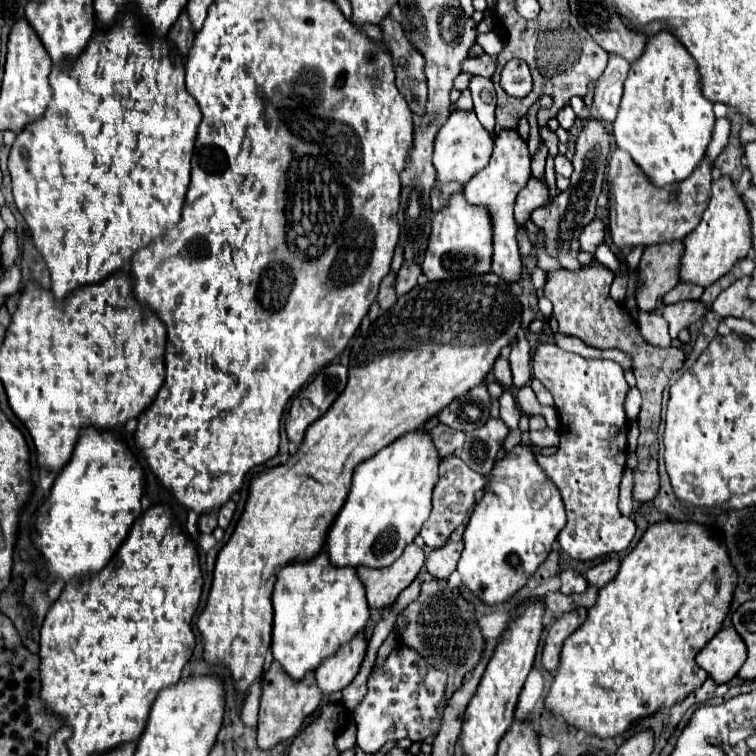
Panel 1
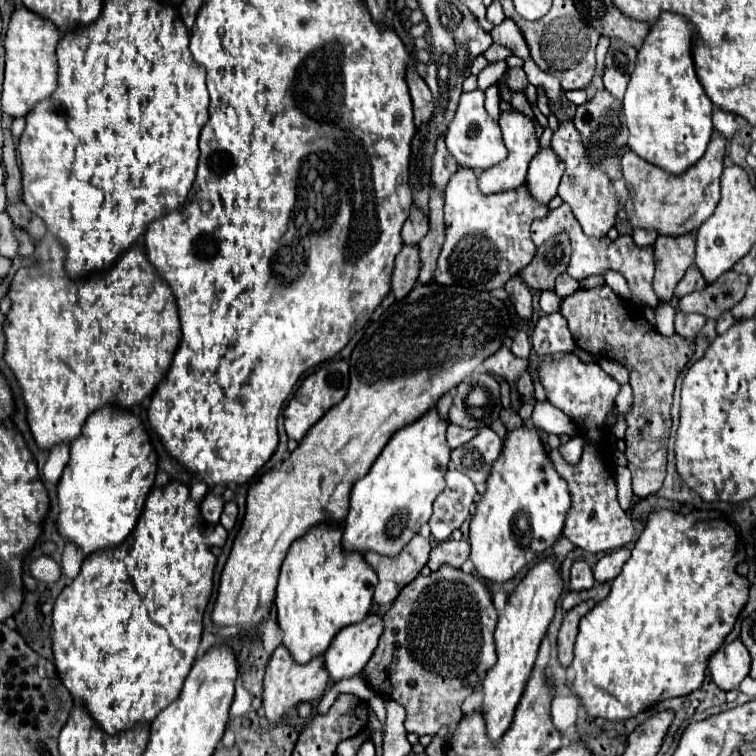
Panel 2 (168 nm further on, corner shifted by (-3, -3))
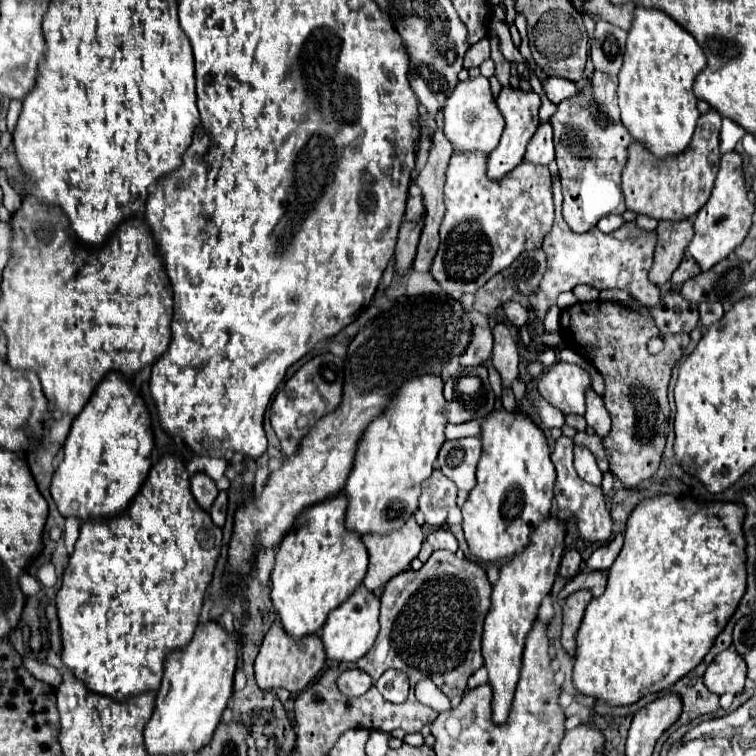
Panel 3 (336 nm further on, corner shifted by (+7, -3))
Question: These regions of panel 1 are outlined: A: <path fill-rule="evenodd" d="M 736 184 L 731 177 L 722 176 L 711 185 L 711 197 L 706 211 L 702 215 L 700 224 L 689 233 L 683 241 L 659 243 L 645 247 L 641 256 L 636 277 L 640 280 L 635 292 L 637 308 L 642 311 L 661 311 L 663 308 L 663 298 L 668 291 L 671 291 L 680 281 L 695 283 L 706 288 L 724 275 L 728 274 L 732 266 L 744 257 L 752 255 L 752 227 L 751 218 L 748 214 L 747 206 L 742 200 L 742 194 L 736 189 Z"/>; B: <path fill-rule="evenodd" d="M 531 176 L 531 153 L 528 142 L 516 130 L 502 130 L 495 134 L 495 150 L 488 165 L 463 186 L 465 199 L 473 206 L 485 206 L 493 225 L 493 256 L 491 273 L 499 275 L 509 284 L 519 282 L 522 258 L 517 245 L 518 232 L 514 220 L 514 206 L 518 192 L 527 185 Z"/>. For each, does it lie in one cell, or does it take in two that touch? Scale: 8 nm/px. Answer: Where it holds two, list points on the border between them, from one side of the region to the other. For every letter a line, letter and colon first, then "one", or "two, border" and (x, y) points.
A: two, border (683, 241), (684, 250), (679, 268), (679, 278), (681, 280)
B: one

